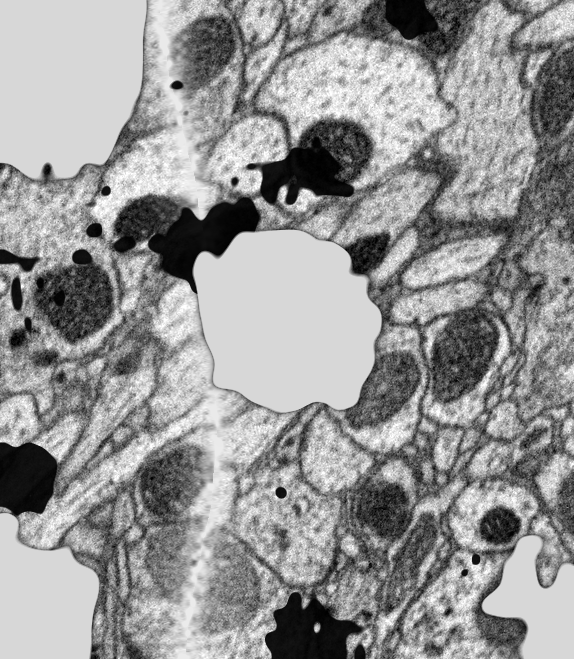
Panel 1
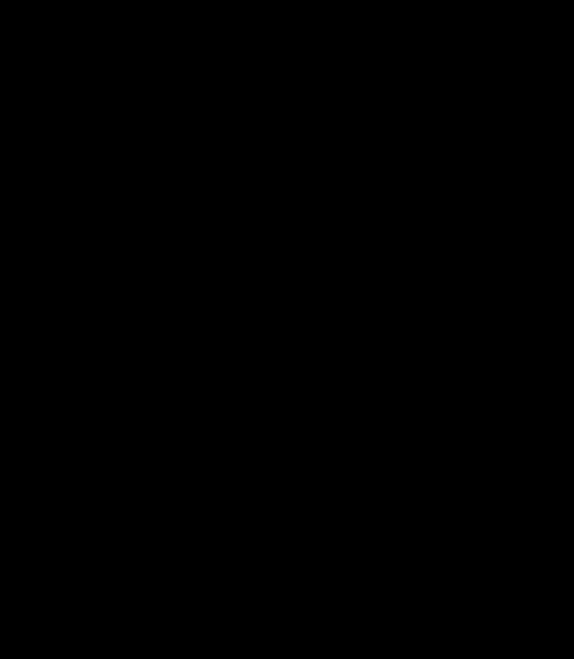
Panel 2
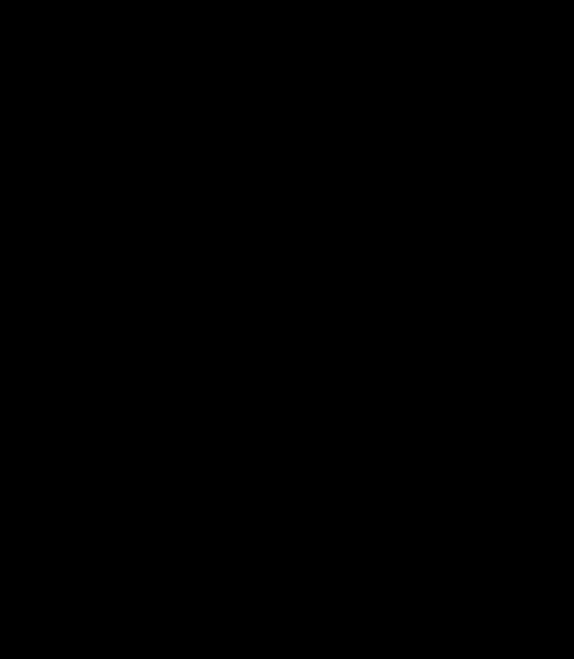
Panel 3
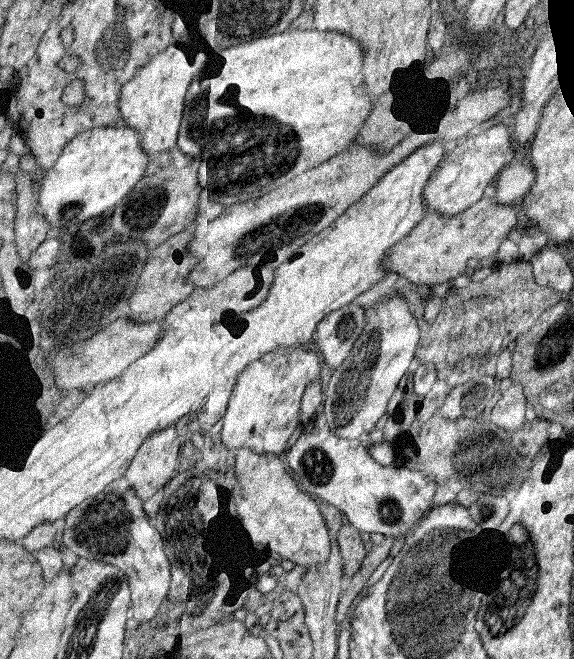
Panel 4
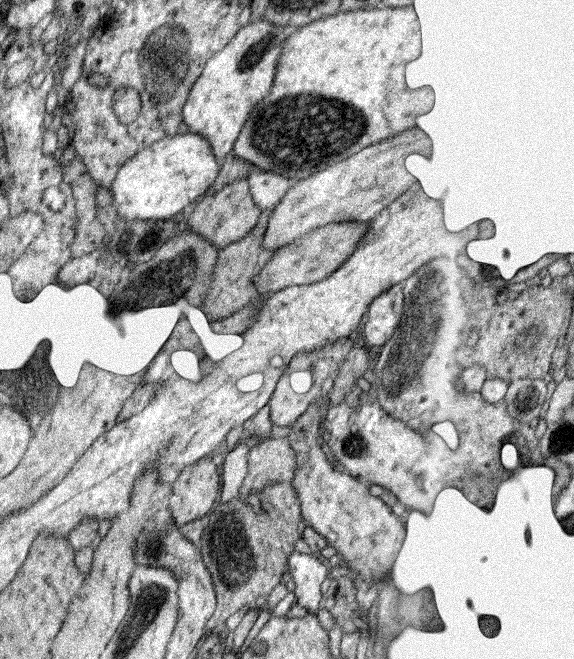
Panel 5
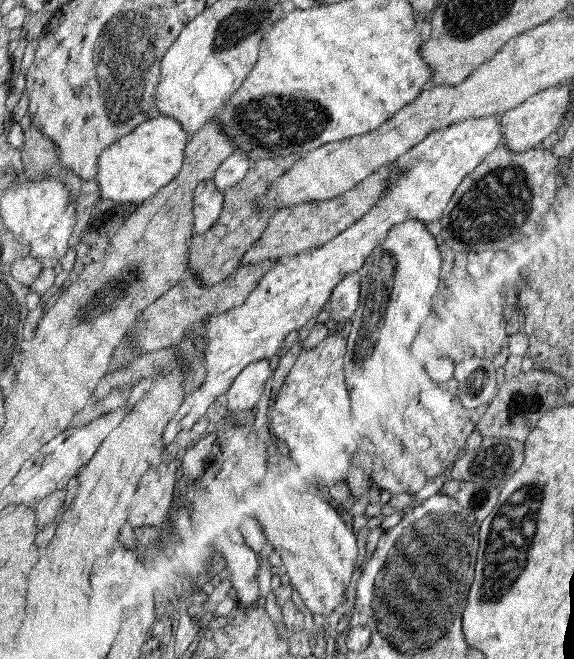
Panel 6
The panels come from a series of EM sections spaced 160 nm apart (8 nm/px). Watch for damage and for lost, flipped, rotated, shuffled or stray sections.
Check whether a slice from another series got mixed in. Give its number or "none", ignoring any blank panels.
none

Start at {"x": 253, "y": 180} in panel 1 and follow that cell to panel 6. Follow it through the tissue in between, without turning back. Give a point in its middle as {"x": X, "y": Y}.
{"x": 206, "y": 63}

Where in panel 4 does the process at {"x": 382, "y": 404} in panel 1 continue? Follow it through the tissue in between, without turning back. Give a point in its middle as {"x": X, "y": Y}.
{"x": 263, "y": 411}

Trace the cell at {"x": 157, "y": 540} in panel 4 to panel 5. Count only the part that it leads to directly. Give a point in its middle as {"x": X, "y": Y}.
{"x": 162, "y": 547}

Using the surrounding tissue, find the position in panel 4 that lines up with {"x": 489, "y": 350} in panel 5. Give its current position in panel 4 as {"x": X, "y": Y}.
{"x": 437, "y": 350}

